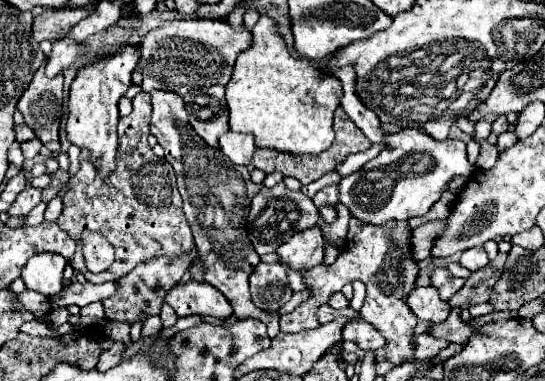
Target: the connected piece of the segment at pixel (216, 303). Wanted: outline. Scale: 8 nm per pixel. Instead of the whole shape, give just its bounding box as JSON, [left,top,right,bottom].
[164,281,232,317]

